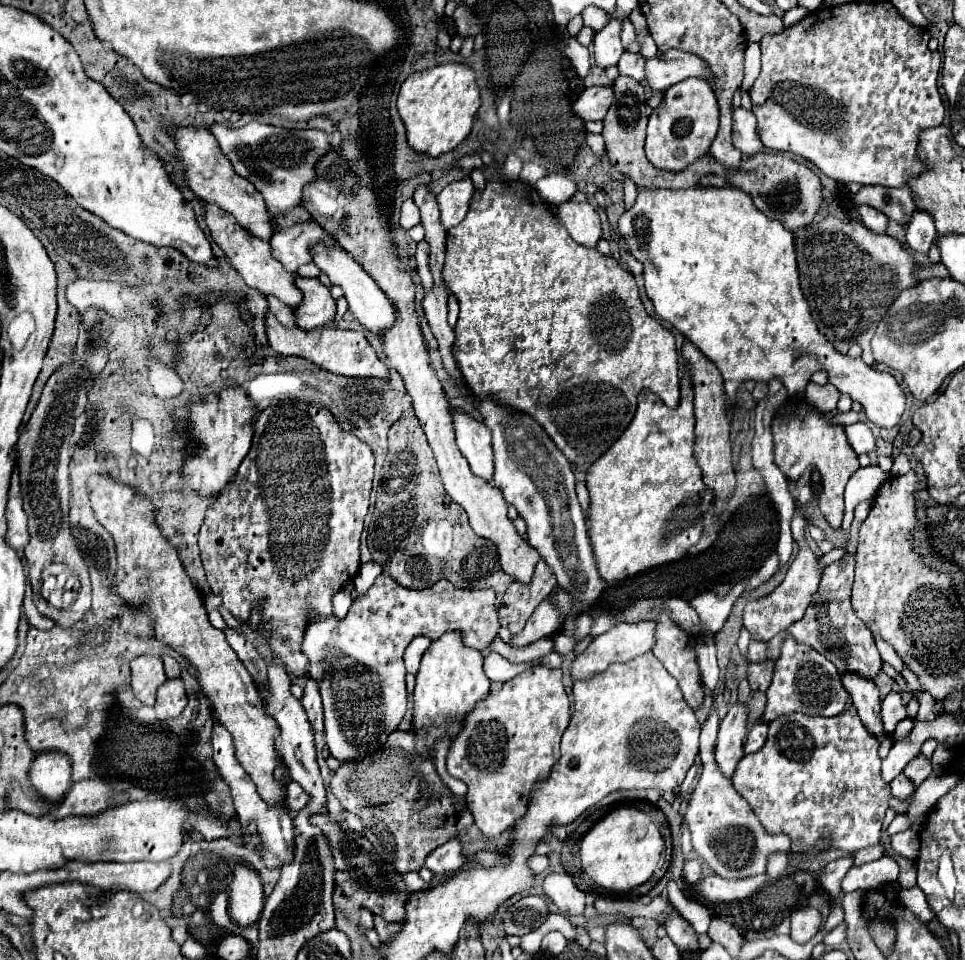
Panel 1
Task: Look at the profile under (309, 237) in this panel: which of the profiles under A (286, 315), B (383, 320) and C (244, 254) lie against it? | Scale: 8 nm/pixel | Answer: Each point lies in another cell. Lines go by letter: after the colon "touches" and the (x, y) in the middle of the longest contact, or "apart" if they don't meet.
A: apart
B: touches (316, 244)
C: touches (278, 260)

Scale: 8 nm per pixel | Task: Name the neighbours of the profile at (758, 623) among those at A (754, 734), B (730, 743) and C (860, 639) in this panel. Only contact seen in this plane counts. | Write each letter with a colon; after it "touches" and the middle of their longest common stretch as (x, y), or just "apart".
A: apart
B: apart
C: touches (808, 604)

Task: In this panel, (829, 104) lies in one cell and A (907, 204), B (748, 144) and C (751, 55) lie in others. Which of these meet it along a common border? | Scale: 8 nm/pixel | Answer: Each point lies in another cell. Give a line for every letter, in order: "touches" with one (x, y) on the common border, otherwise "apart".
A: touches (883, 185)
B: touches (757, 129)
C: touches (759, 67)

